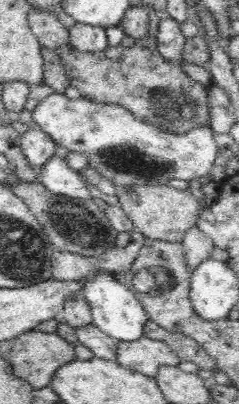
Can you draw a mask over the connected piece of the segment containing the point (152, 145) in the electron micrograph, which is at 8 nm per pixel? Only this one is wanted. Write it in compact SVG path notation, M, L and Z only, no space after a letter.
M52 93L50 97L42 99L40 105L32 111L32 121L48 133L56 145L62 145L70 151L82 151L90 157L90 167L96 167L104 177L112 179L116 185L166 185L170 179L184 179L188 183L198 183L200 177L206 177L218 157L218 145L214 139L214 129L210 125L198 127L190 133L170 133L148 123L138 121L130 111L118 105L100 105L88 99L68 99L64 93Z

